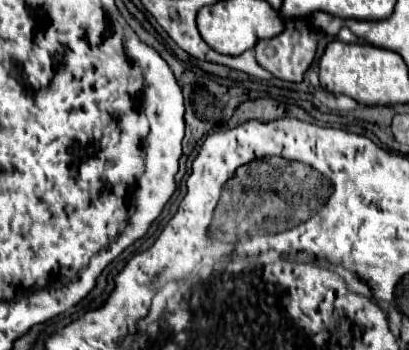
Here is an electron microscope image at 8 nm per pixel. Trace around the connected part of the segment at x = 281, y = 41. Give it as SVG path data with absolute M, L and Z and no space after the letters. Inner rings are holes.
M296 18L290 20L292 24L286 26L286 30L278 36L274 36L272 40L260 40L256 44L256 60L262 68L266 68L268 72L272 72L276 78L280 80L288 80L288 82L302 82L304 72L310 68L314 56L316 56L316 44L318 44L318 36L316 30L304 22L304 18ZM266 48L272 48L274 54L266 56Z

